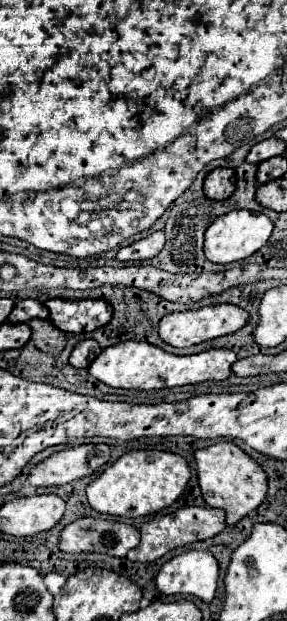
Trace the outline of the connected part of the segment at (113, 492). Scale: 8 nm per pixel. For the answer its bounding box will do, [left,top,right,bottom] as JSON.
[87,450,189,518]

